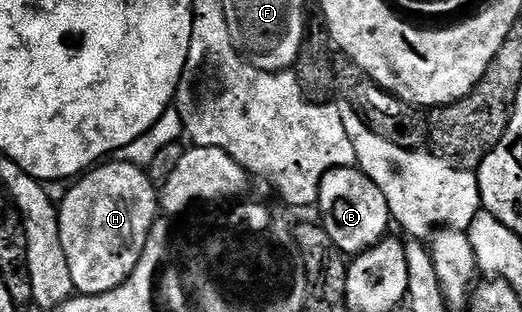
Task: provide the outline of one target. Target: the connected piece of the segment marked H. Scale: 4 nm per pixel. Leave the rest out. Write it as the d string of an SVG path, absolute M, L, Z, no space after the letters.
M104 162L99 166L93 167L91 170L83 173L71 185L72 189L64 196L64 201L59 201L60 209L60 233L62 234L62 250L66 252L66 262L70 264L70 278L72 279L72 287L79 295L82 296L100 296L103 292L114 290L118 286L122 286L130 278L130 274L140 267L140 259L142 258L142 250L148 241L148 235L158 219L158 188L148 177L147 171L139 164L125 164L123 162L115 162L116 164L108 164L112 162Z

